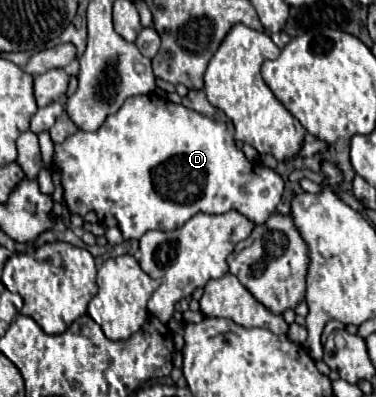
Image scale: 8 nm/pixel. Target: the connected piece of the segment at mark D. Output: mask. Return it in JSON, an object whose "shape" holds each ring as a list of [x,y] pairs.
{"shape":[[[145,94],[145,96],[131,96],[129,100],[123,102],[123,106],[119,108],[119,112],[115,114],[109,114],[107,120],[103,122],[103,126],[95,132],[81,132],[77,130],[73,136],[69,136],[69,140],[65,140],[63,144],[57,144],[55,146],[55,168],[61,170],[63,178],[61,178],[61,184],[65,188],[65,200],[67,200],[67,206],[69,210],[75,214],[81,214],[85,216],[89,210],[95,210],[97,216],[99,216],[99,222],[107,228],[111,226],[117,226],[121,228],[125,240],[129,238],[141,238],[145,232],[149,230],[163,230],[163,232],[171,232],[171,230],[177,230],[181,228],[195,212],[205,212],[205,214],[223,214],[223,212],[229,212],[229,210],[237,210],[241,214],[245,214],[251,222],[255,224],[263,224],[277,208],[279,200],[281,200],[281,194],[283,194],[283,180],[277,172],[273,172],[271,168],[264,166],[259,162],[251,162],[243,156],[243,152],[235,146],[235,140],[233,140],[233,134],[235,134],[235,128],[231,122],[215,122],[211,118],[205,118],[201,114],[197,114],[195,110],[189,110],[185,108],[183,104],[173,104],[165,98],[159,98],[157,94]]]}

